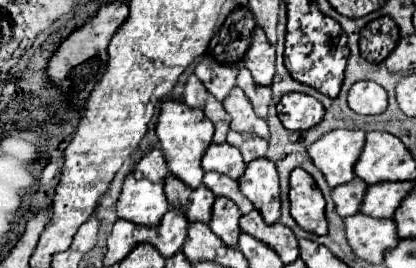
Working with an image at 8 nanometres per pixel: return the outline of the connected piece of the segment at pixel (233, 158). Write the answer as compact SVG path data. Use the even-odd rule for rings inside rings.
M213 142L203 156L203 170L205 172L215 170L215 172L227 174L237 180L245 172L245 162L243 162L241 152L235 146L227 144L227 142L223 142L223 144Z

